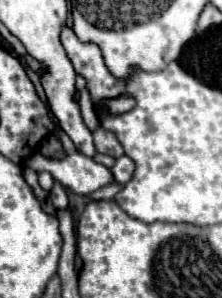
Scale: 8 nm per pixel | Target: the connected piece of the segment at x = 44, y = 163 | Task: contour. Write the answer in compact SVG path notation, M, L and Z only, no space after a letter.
M28 67L26 69L28 71L28 77L30 77L30 81L34 83L34 87L36 87L36 93L38 93L38 97L46 103L46 107L48 107L48 115L52 117L52 121L54 121L54 127L56 127L56 133L58 133L58 137L60 137L60 141L62 141L62 145L64 145L64 159L48 159L48 157L44 157L44 155L38 153L32 155L28 161L26 161L26 167L30 167L30 169L34 169L36 173L40 173L40 171L48 171L48 173L52 173L52 177L58 181L58 183L62 183L64 187L68 187L70 191L74 191L76 195L88 195L88 193L92 193L92 191L96 191L96 189L100 189L100 187L104 187L104 185L110 185L112 183L112 173L104 167L104 165L100 165L100 163L96 163L92 157L86 157L86 155L82 155L76 147L74 147L74 143L70 141L70 137L60 129L60 125L58 125L58 121L56 121L56 117L52 115L52 111L50 111L50 105L48 105L48 99L46 99L46 93L44 93L44 89L42 89L42 85L40 85L40 77Z

